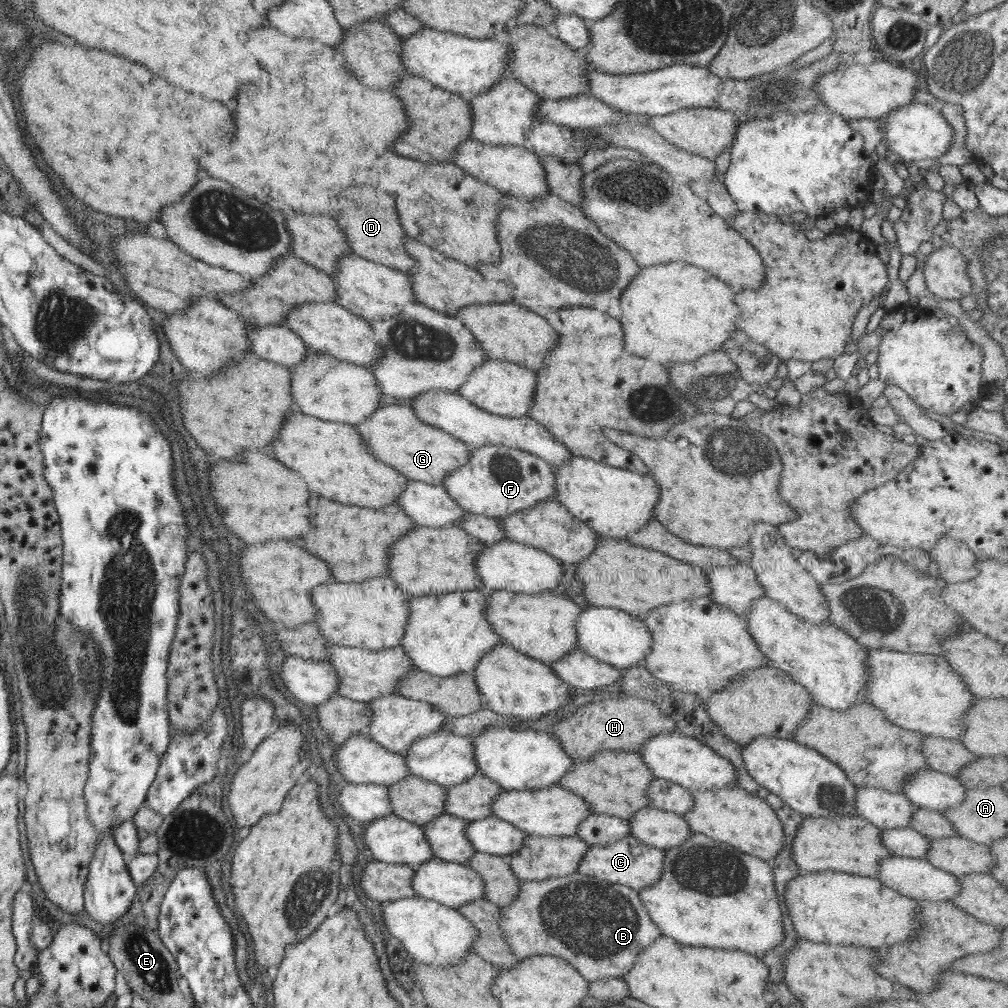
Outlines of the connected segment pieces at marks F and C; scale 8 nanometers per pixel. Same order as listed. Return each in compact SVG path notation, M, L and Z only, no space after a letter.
M487 444L487 446L471 447L471 457L467 464L449 474L443 480L442 486L468 513L500 519L535 506L547 498L556 498L556 481L557 476L554 468L535 454L530 454L519 448L508 448L503 444Z
M628 835L618 842L591 844L588 853L581 859L577 872L610 883L629 886L637 891L644 890L660 880L663 874L664 857L664 851L650 847L636 837Z

